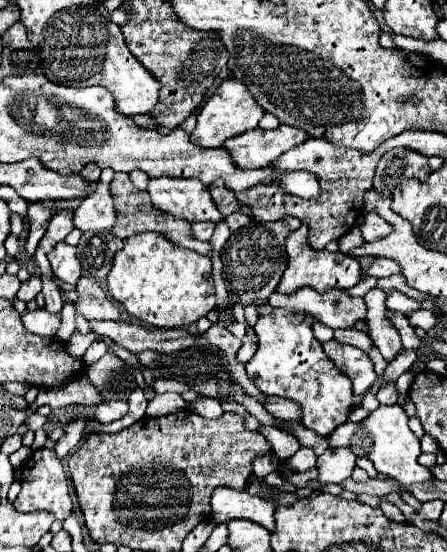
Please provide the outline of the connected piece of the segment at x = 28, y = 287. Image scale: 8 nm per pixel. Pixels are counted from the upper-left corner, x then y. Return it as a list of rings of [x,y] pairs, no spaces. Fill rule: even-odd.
[[[32,275],[28,281],[22,283],[22,287],[20,287],[20,291],[18,291],[16,297],[22,299],[24,303],[28,303],[28,301],[32,301],[32,299],[40,293],[40,289],[42,289],[42,281],[40,281],[40,277]]]

